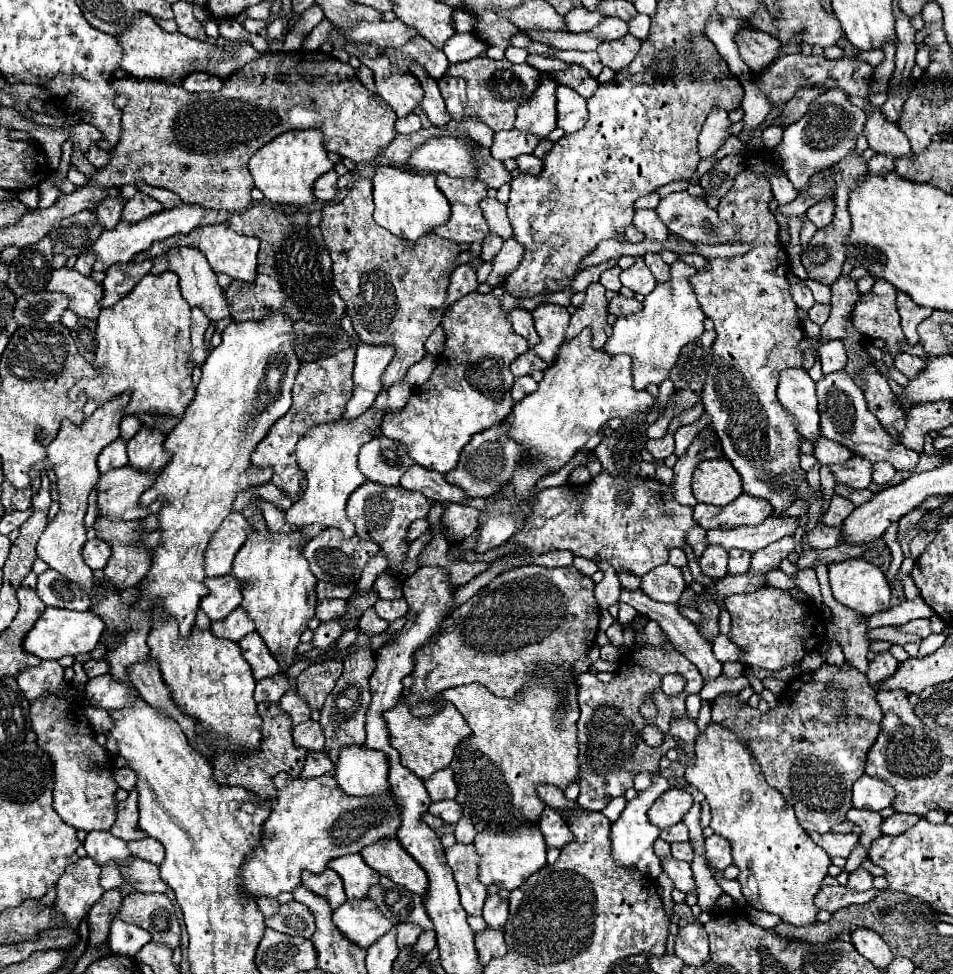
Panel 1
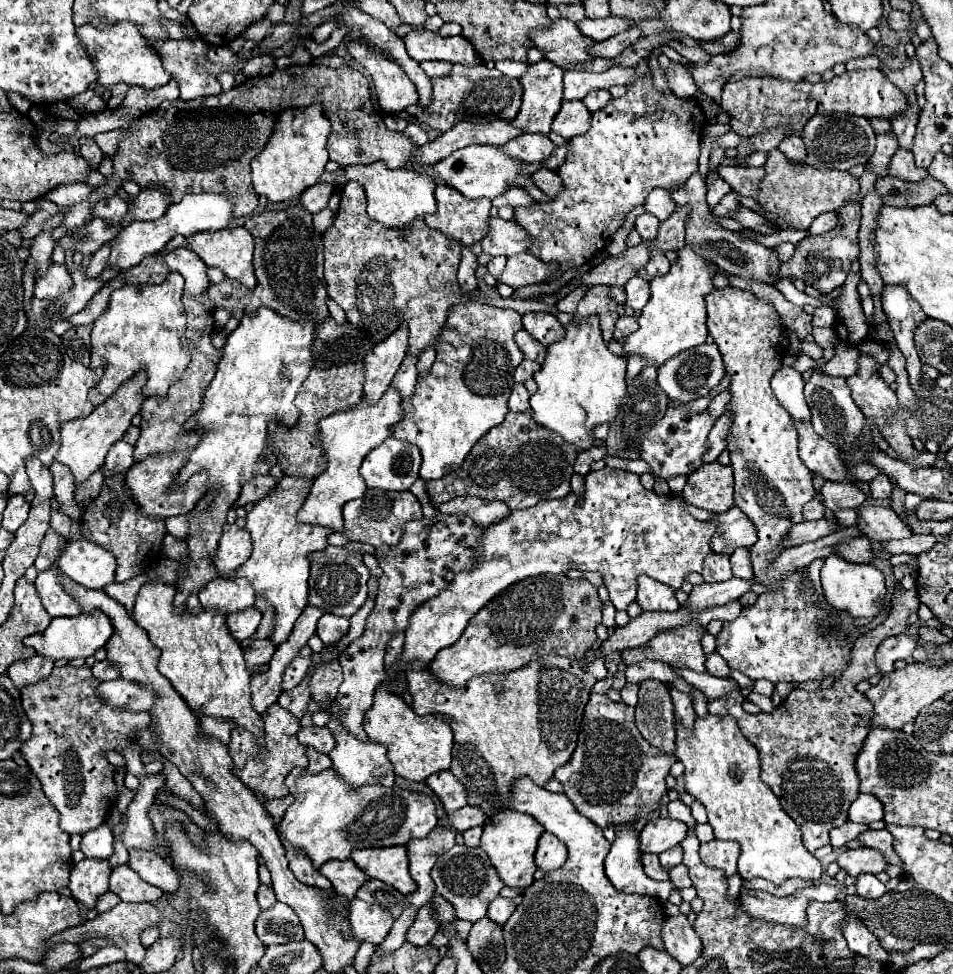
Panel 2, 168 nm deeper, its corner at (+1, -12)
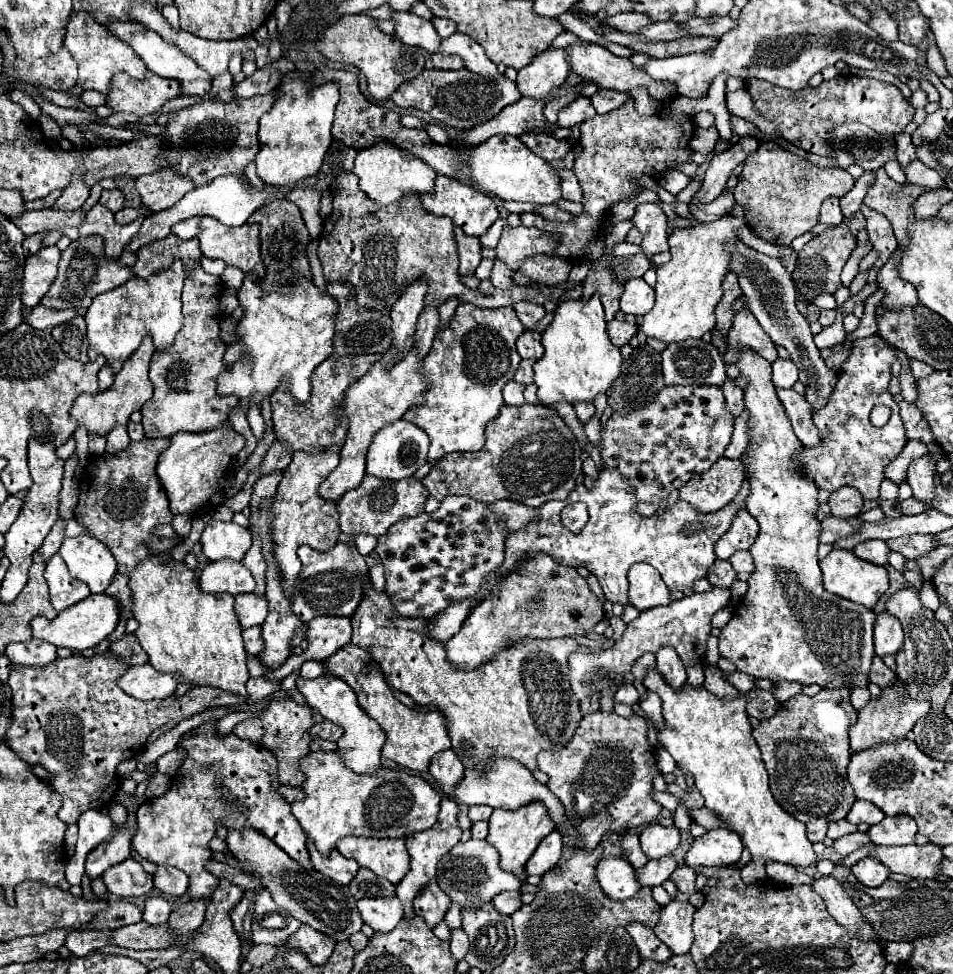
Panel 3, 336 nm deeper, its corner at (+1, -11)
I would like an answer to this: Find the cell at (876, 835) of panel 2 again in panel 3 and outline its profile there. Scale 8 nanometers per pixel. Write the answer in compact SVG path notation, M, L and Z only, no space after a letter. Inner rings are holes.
M851 833L851 835L845 835L845 837L841 837L841 839L837 839L837 841L833 841L833 851L835 853L839 853L841 857L847 857L851 851L857 851L859 847L863 847L863 845L867 845L869 843L869 837L867 837L867 833Z

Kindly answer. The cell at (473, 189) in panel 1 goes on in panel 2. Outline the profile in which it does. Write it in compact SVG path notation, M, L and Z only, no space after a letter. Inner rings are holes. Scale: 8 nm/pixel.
M437 186L435 198L437 212L425 216L429 228L455 238L463 246L471 246L485 236L491 200L467 200L449 186Z

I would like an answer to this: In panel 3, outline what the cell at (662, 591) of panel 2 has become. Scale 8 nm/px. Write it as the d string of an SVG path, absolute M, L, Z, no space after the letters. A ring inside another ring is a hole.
M635 563L629 569L629 603L639 611L671 603L669 589L657 569L647 563Z

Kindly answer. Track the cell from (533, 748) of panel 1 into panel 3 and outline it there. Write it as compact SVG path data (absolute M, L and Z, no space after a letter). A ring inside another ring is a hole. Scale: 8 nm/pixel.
M371 581L363 585L363 599L357 607L357 611L351 615L353 625L353 637L351 641L359 647L363 647L373 655L387 679L387 683L413 697L419 705L433 705L443 711L443 715L449 719L449 737L453 743L453 751L459 755L459 759L465 763L465 767L473 767L477 771L485 771L491 757L511 757L519 763L523 763L529 771L537 769L537 753L539 751L555 751L557 747L565 747L565 743L573 737L573 731L577 729L581 721L579 703L575 703L571 697L569 687L569 667L567 657L573 651L585 651L585 653L597 653L599 649L583 647L575 639L523 639L515 645L507 647L491 659L489 663L483 663L481 667L475 667L471 671L453 667L447 661L445 655L445 643L431 639L427 635L427 619L417 617L401 617L397 611L393 611L393 603L387 597L385 591L377 591Z

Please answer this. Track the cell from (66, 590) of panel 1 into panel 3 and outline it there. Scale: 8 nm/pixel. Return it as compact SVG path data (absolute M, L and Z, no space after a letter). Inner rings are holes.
M55 553L47 561L45 579L47 579L47 585L49 585L49 593L51 593L51 605L57 611L63 611L63 609L83 601L91 593L85 583L81 583L81 581L77 581L69 575L65 561L61 559L59 553Z

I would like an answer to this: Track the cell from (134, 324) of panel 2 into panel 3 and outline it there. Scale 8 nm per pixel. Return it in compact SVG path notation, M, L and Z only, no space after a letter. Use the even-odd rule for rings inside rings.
M177 259L169 269L165 269L163 273L157 273L149 279L141 279L141 277L131 277L127 283L111 289L109 293L101 293L93 299L93 303L89 305L87 313L85 313L85 323L87 323L87 339L89 339L89 359L97 359L97 355L103 355L109 363L123 363L139 345L141 339L145 335L151 335L155 345L165 349L167 345L173 343L177 331L183 325L183 315L181 315L181 289L183 289L183 279L185 279L185 271L183 271L183 263Z

